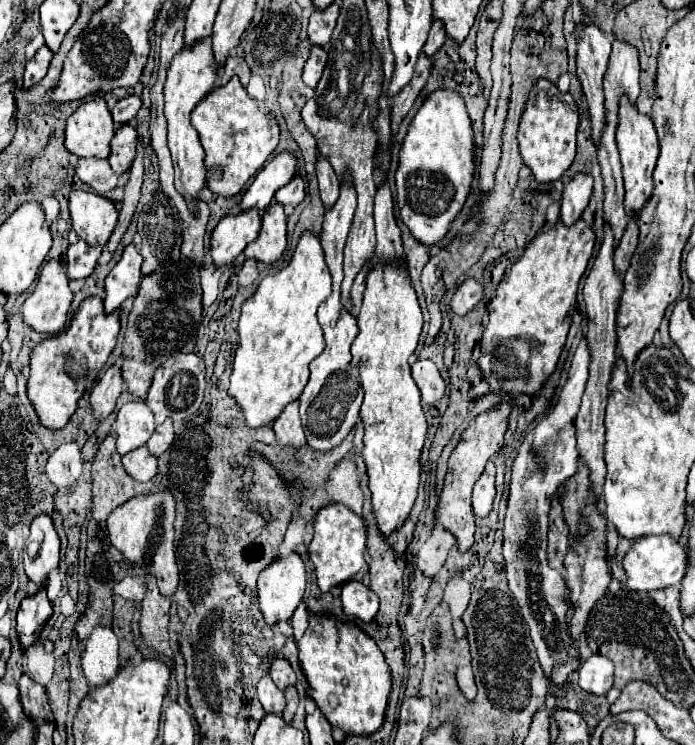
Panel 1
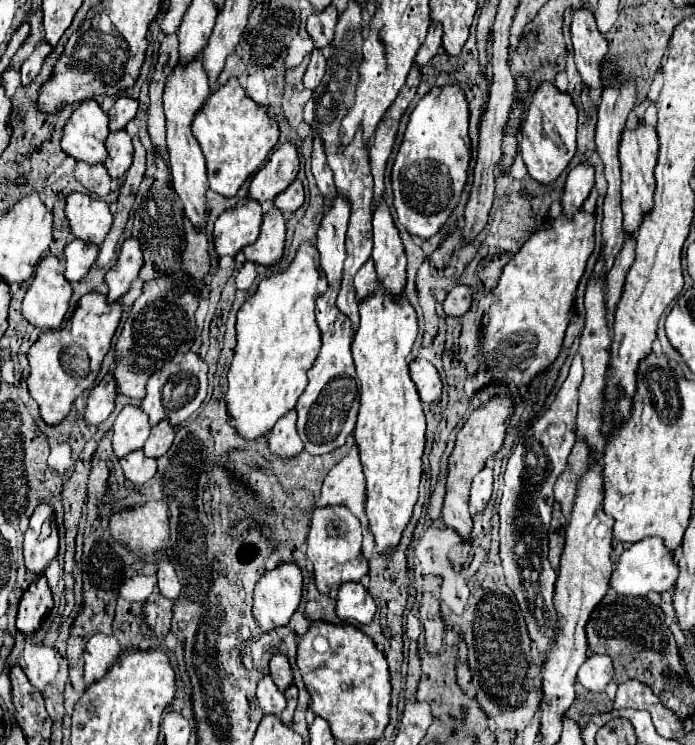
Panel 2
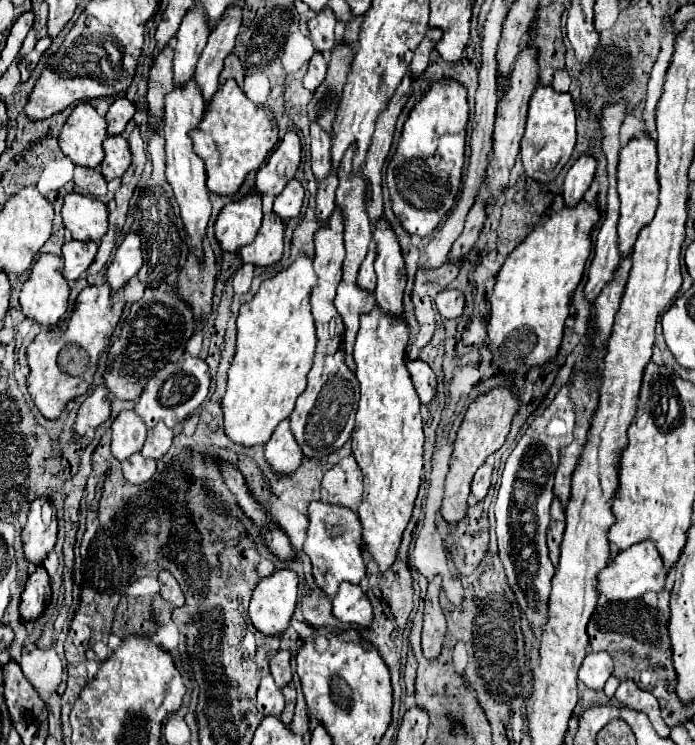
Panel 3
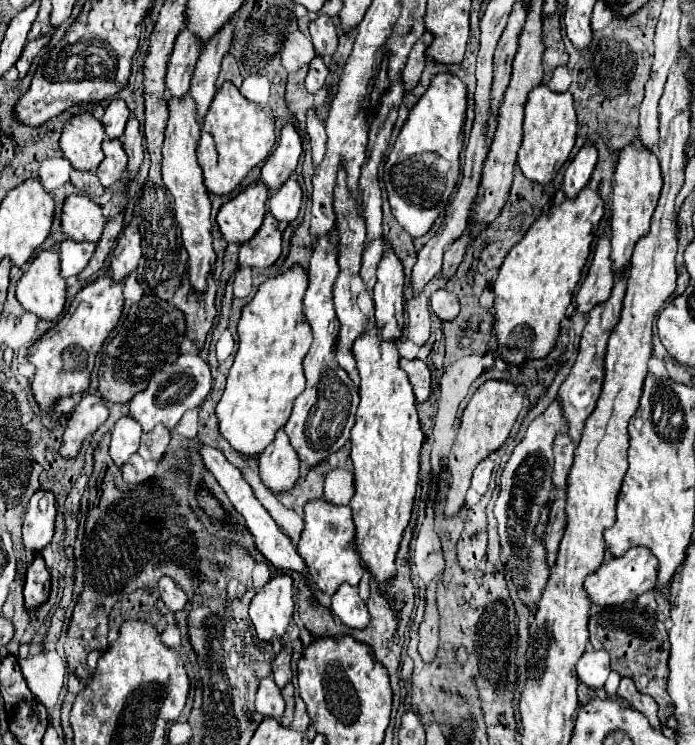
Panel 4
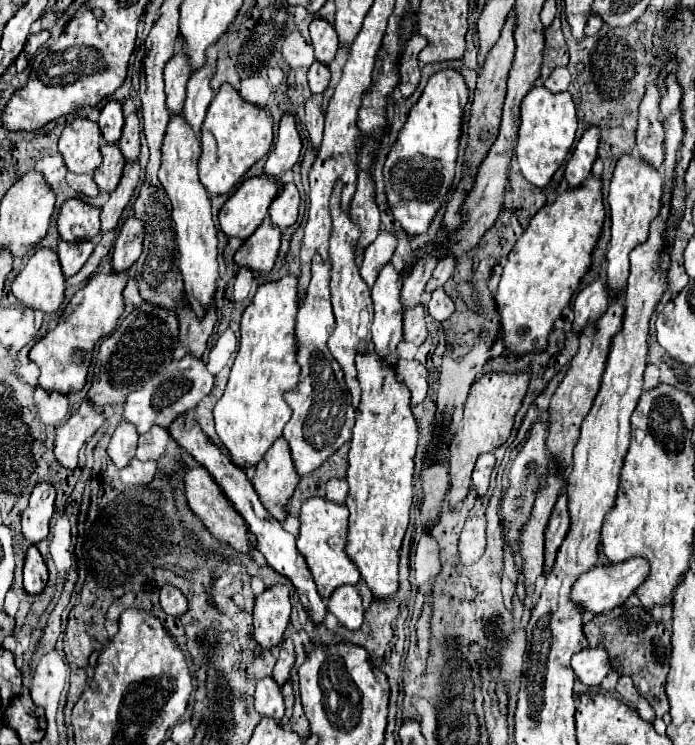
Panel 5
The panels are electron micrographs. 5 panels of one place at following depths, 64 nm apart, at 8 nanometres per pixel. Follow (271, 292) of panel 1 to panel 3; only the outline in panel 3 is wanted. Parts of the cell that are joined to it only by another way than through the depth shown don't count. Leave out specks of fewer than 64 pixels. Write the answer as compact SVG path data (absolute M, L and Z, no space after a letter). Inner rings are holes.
M302 252L288 270L278 272L274 278L264 280L256 296L240 306L236 320L238 324L236 354L228 370L228 388L222 398L224 426L232 442L242 446L266 444L274 428L292 414L296 398L304 392L306 374L312 366L312 356L316 352L316 326L310 308L310 292L314 286L316 286L316 272L312 268L312 256Z

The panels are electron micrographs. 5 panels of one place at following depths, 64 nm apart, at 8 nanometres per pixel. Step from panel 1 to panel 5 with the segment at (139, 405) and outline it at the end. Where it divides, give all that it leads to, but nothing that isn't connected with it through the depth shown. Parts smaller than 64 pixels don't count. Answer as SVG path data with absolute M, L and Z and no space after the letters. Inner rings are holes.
M122 420L118 428L112 434L112 440L108 444L108 456L116 464L116 468L124 468L136 454L136 442L138 442L138 432L134 424L128 424Z

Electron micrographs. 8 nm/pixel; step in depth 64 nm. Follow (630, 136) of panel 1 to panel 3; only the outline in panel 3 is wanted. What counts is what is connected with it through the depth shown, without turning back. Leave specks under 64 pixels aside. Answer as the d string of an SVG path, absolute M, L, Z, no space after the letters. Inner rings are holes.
M648 132L632 138L620 150L620 164L618 164L618 194L620 194L620 222L618 222L618 236L620 236L620 254L626 256L632 252L638 232L652 220L656 206L658 206L658 180L656 180L656 140L648 136Z

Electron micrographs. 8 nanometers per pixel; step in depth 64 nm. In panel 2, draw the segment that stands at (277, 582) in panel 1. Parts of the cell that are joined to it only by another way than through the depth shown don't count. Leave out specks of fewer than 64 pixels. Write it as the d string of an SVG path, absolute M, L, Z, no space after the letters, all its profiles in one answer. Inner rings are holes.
M294 562L278 564L264 572L254 588L254 616L268 632L288 624L302 600L304 576L302 568Z

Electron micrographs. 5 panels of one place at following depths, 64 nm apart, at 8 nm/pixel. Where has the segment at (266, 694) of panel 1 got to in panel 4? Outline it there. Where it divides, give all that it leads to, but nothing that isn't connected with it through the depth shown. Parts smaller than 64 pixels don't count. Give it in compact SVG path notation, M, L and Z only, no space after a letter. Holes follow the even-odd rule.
M270 676L260 680L260 688L256 692L256 710L262 716L272 716L276 720L280 720L284 712L284 698L280 694L280 688Z

